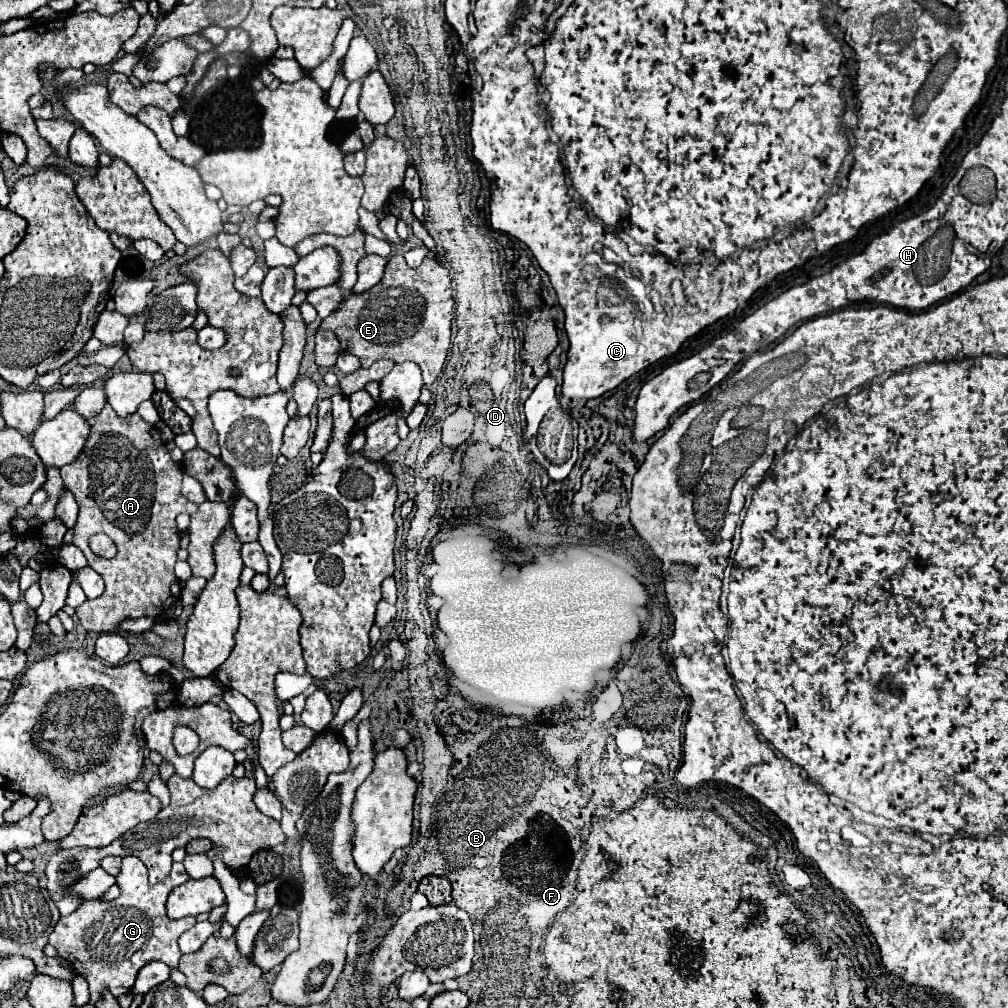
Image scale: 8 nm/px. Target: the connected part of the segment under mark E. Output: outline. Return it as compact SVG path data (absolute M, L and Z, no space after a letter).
M393 255L385 267L381 281L361 295L351 295L343 307L329 315L319 329L331 329L341 341L345 353L361 359L363 367L371 367L379 359L413 361L423 371L423 383L429 387L441 373L451 337L451 277L449 271L433 257L411 269L403 255Z

